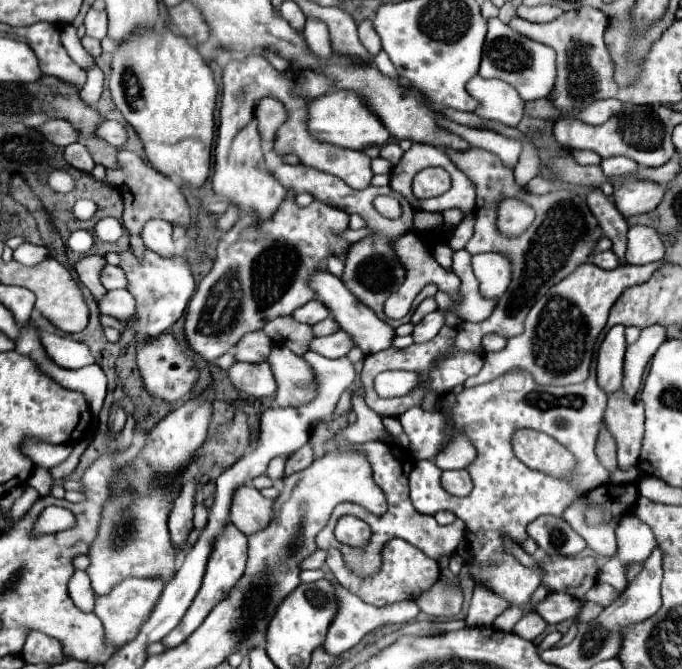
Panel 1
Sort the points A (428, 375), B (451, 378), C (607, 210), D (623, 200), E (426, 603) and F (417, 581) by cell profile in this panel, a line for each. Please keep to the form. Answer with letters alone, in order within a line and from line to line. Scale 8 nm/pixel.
A B
C
D
E
F

